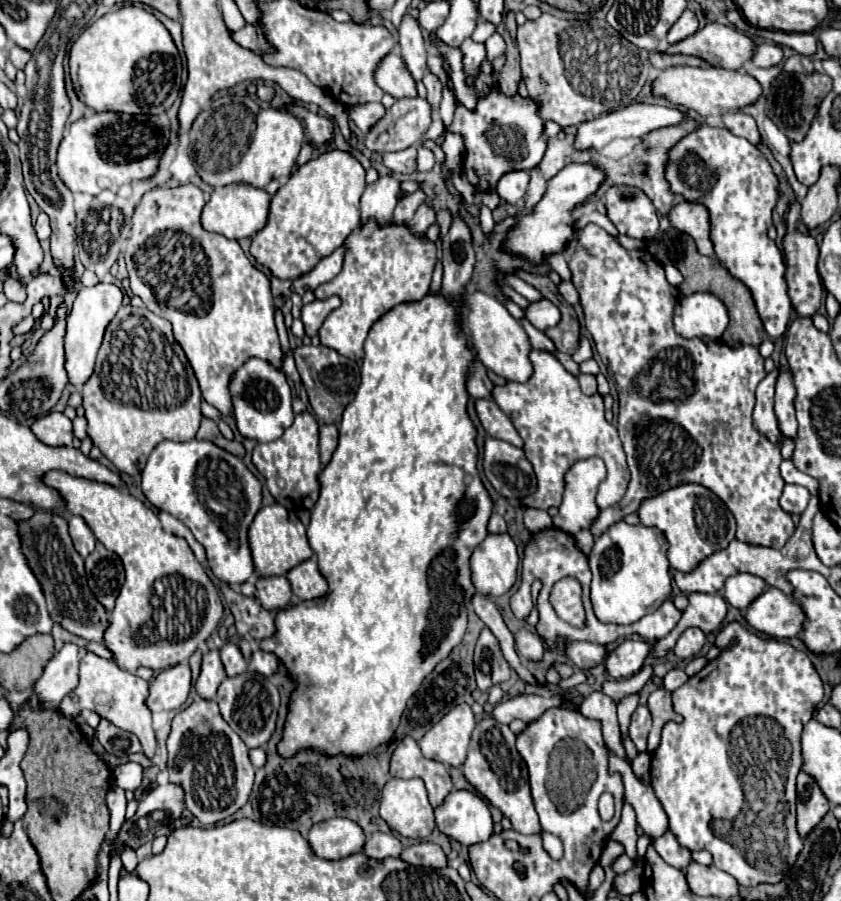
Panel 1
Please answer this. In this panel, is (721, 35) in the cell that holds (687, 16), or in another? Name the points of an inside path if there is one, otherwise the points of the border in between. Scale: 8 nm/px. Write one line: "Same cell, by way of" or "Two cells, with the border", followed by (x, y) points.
Two cells, with the border (666, 45), (679, 43), (682, 39), (690, 37), (690, 35), (699, 31), (701, 25)

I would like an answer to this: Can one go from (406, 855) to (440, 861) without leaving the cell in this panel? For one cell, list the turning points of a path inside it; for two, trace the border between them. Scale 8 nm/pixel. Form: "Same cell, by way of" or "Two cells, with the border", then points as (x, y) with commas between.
Same cell, by way of (417, 848)

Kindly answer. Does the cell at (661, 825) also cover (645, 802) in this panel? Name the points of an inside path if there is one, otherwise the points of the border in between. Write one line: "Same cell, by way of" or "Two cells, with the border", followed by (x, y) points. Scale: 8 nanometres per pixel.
Same cell, by way of (652, 814)

